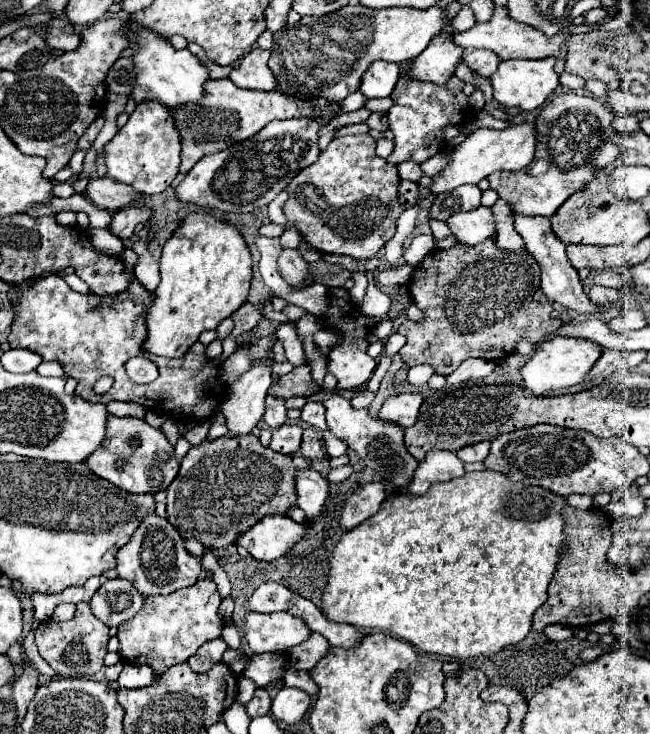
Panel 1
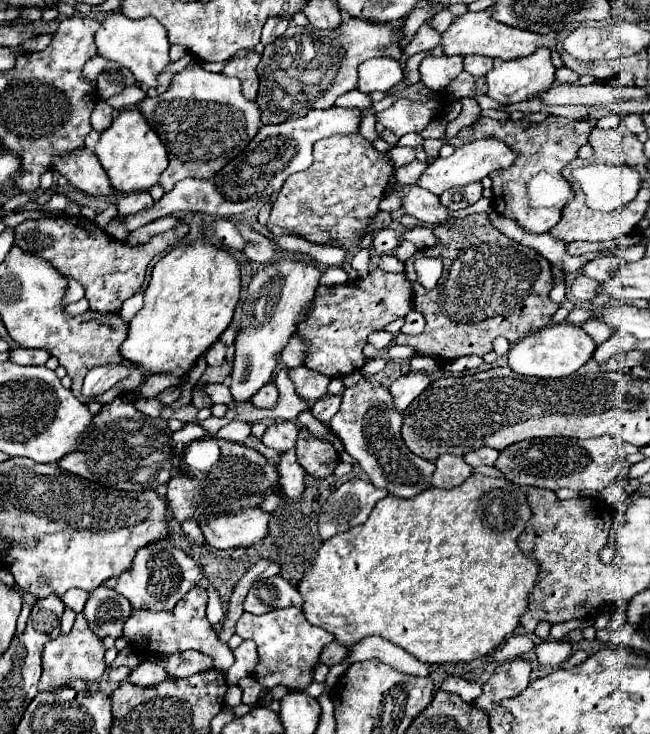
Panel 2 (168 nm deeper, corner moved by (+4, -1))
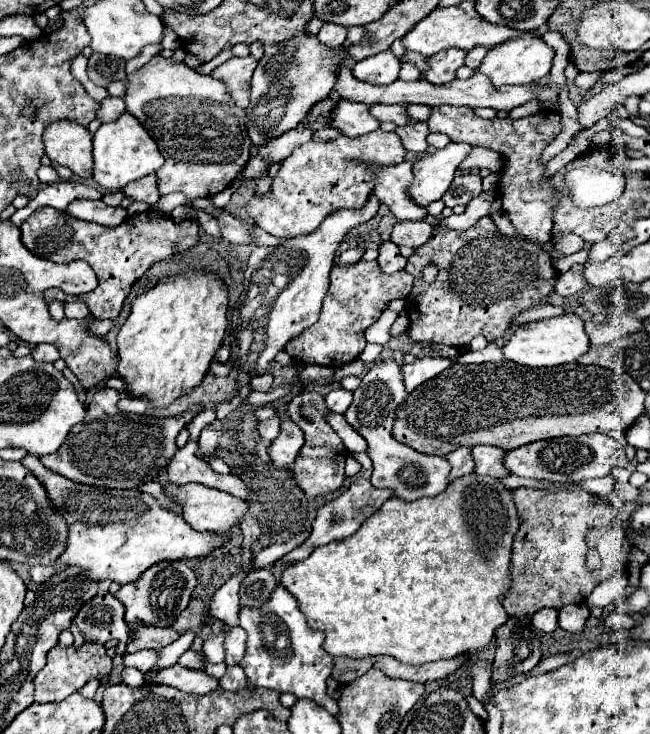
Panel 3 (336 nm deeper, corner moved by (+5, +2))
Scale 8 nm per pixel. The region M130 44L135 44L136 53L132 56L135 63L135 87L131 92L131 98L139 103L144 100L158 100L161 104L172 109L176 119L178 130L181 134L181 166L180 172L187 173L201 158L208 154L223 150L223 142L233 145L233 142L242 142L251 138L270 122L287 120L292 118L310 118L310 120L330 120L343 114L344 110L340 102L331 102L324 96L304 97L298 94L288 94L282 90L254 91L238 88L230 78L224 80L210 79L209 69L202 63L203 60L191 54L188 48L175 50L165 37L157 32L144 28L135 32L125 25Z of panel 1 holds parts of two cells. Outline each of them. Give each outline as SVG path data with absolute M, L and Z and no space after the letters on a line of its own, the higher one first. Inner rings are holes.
M125 25L129 37L130 44L135 44L136 53L132 56L133 63L135 63L135 87L131 92L131 98L139 103L144 100L158 100L161 104L167 106L169 109L180 109L181 106L198 104L198 101L203 98L205 94L206 82L210 80L209 69L202 63L203 60L191 54L188 48L182 50L175 50L165 37L160 36L157 32L144 28L143 30L135 32L130 30Z
M230 78L210 79L206 82L205 94L198 104L172 109L181 134L180 172L187 173L201 158L223 150L223 142L233 145L251 138L270 122L292 118L330 120L343 114L340 102L331 102L324 96L304 97L288 94L282 90L254 91L238 88Z

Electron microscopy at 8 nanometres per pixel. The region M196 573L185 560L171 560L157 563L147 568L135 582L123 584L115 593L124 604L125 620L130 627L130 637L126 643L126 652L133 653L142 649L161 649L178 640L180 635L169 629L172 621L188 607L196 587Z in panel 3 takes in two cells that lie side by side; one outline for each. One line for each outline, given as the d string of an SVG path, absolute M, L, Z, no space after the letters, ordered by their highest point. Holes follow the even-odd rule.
M163 561L147 568L135 582L123 584L115 596L124 604L125 620L130 628L139 623L167 628L188 607L196 583L196 573L187 561Z
M136 624L130 628L130 637L126 643L126 652L133 653L142 649L161 649L168 644L178 640L180 635L175 630L159 628L156 626L147 626L147 624Z

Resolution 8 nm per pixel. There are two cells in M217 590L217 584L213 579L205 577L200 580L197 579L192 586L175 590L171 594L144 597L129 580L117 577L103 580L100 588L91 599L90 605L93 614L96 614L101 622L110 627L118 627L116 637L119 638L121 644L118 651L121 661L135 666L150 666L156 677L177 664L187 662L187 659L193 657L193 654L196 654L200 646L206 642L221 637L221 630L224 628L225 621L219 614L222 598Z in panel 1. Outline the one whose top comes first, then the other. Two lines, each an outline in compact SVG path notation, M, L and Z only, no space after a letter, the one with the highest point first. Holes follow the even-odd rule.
M126 578L103 580L90 601L93 614L107 626L120 626L140 613L145 597Z
M205 577L171 594L145 597L140 613L118 626L116 637L121 644L118 651L121 661L135 666L150 666L156 677L177 664L187 662L206 642L221 637L225 621L219 614L222 598L217 590L213 579Z

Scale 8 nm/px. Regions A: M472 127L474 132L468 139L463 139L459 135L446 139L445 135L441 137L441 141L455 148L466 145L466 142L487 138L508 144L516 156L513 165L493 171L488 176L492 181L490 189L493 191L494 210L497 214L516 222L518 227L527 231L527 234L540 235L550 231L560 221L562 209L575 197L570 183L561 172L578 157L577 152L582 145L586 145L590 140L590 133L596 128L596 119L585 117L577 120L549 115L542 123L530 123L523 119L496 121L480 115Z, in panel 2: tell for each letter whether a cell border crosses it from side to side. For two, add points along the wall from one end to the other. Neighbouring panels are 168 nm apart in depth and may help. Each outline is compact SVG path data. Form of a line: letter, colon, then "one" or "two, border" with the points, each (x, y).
A: one

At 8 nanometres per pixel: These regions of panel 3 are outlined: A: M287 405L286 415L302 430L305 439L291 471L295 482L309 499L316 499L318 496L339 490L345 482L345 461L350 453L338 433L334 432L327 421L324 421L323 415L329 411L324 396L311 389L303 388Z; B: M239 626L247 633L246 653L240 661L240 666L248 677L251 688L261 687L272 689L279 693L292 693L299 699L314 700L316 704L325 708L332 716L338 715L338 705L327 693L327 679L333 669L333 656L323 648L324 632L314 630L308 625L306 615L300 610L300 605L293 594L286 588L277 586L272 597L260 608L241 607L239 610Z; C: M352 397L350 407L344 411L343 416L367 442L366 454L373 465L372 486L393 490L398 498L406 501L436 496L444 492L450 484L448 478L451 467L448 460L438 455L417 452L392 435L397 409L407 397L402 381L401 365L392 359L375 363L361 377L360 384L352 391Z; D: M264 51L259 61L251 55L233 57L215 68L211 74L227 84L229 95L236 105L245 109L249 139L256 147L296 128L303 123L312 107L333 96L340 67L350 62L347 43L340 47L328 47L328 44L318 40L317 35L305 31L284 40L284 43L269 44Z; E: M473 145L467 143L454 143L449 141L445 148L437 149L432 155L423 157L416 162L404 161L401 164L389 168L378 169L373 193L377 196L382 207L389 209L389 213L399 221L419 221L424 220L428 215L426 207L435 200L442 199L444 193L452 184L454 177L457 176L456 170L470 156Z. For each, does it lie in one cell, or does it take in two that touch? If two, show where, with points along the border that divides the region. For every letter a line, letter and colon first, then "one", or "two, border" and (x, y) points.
A: one
B: one
C: one
D: two, border (257, 61), (250, 81), (249, 102), (244, 108)
E: two, border (413, 162), (411, 166), (413, 176), (407, 188), (407, 194), (414, 201), (425, 207)

